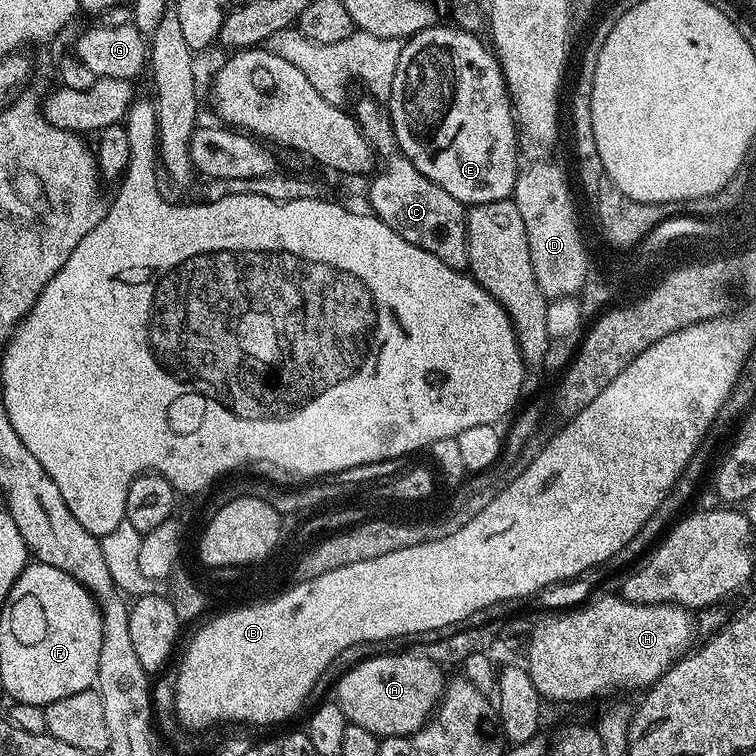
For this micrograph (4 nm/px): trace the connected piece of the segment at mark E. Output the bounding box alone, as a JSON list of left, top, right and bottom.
[386,26,522,206]

